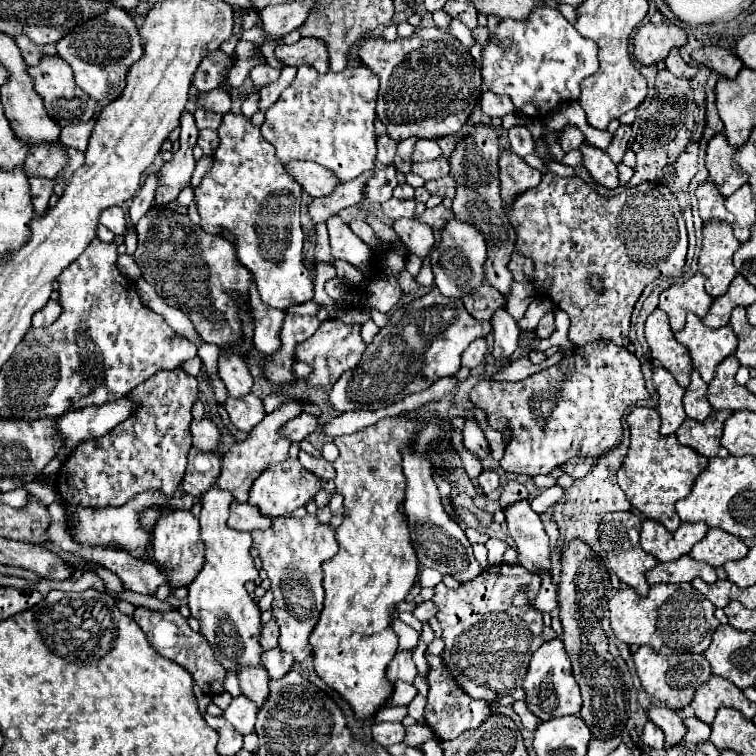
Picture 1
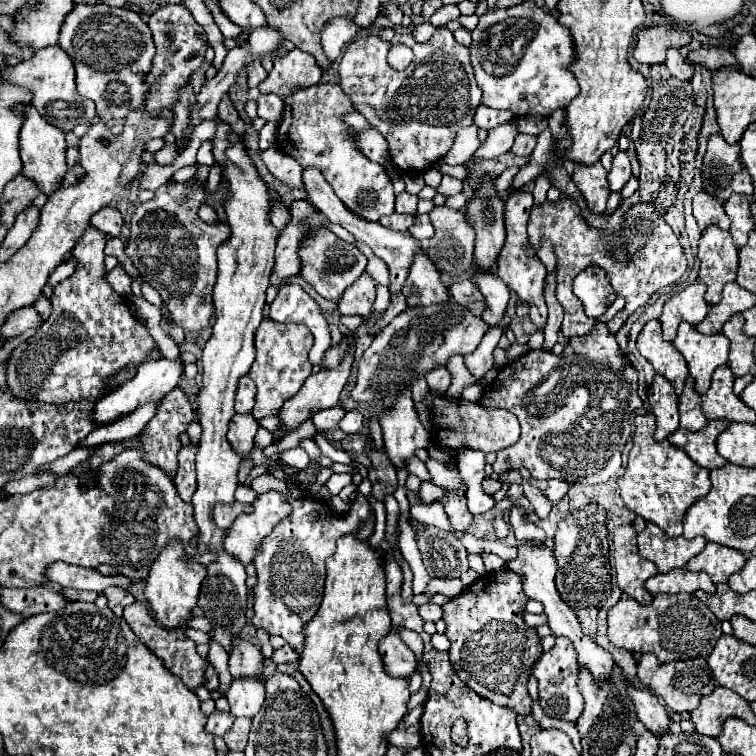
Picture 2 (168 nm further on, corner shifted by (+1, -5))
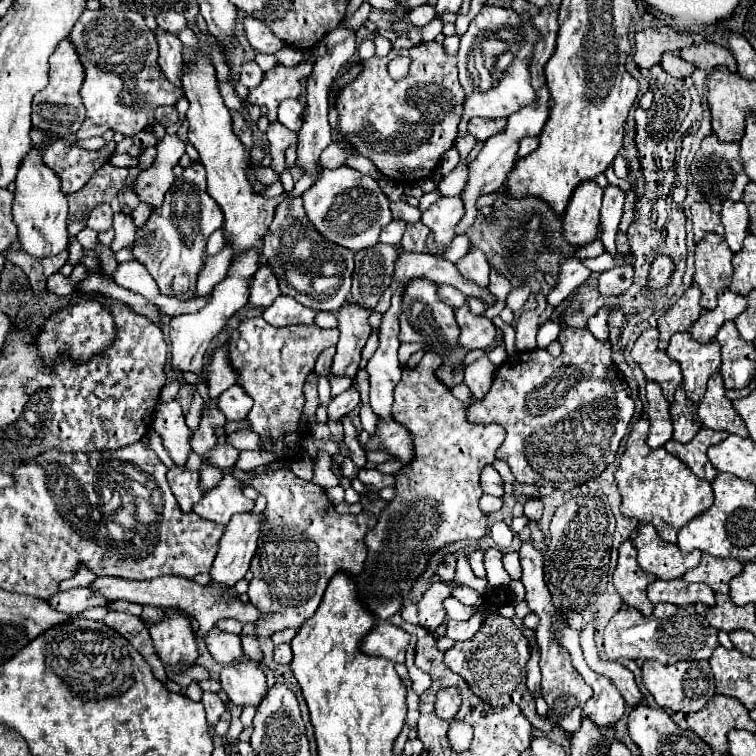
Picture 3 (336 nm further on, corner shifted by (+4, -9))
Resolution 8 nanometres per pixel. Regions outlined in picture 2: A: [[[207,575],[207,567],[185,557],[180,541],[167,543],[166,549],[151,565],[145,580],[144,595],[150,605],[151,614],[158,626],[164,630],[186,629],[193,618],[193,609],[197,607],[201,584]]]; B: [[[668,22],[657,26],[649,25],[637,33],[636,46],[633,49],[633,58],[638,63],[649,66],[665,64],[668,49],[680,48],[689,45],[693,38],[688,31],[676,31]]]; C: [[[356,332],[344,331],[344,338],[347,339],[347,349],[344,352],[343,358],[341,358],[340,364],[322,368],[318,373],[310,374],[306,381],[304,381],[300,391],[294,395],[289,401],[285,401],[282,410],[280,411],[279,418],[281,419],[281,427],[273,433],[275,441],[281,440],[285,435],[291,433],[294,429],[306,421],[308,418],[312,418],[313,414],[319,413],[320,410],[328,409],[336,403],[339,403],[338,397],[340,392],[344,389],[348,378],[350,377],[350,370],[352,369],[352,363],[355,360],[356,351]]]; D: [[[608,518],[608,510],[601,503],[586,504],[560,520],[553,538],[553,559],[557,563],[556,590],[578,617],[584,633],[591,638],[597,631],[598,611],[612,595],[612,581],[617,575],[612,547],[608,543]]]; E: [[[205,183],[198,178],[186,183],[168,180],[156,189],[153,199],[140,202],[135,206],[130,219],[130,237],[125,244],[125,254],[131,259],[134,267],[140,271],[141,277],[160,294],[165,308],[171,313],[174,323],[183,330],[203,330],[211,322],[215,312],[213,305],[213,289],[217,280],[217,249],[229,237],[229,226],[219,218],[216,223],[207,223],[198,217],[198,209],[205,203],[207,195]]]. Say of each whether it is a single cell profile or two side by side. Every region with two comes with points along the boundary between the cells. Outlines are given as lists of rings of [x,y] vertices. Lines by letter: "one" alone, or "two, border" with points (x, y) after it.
A: one
B: one
C: one
D: one
E: one

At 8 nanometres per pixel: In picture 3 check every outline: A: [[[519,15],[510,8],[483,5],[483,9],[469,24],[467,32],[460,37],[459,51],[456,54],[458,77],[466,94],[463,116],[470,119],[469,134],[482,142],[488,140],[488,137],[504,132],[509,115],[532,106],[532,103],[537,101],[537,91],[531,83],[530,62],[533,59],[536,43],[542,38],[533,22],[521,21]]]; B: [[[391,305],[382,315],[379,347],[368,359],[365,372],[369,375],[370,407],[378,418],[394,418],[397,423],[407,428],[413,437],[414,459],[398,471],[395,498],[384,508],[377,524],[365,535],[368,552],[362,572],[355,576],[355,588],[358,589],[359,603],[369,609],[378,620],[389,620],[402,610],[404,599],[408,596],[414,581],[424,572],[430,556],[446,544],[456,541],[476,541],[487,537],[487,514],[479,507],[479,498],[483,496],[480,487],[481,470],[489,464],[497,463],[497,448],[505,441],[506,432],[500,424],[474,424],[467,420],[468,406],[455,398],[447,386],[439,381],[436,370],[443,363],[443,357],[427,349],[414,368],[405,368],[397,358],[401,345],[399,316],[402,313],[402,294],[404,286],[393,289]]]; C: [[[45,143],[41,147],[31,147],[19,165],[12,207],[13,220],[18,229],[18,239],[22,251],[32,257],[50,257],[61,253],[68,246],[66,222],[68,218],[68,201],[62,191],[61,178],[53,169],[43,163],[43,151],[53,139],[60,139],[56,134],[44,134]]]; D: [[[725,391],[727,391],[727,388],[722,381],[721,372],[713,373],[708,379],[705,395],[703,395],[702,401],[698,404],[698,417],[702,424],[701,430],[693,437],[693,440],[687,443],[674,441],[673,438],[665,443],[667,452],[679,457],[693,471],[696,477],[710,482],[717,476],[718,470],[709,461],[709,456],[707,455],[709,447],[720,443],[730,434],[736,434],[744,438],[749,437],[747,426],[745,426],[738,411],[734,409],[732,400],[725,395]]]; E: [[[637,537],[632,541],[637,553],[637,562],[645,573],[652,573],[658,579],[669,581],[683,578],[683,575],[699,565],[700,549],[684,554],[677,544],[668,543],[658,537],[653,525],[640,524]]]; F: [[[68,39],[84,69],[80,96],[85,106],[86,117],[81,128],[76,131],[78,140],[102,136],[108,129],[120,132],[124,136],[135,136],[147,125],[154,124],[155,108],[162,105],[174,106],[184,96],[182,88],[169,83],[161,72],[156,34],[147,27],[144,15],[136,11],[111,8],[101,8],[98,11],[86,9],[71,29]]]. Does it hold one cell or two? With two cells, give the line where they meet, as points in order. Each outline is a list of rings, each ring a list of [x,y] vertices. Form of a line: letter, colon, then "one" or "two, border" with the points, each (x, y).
A: two, border (507, 118), (474, 116), (470, 120)
B: two, border (402, 370), (401, 378), (393, 389), (392, 417)
C: one
D: two, border (702, 427), (721, 429), (730, 433)
E: one
F: one

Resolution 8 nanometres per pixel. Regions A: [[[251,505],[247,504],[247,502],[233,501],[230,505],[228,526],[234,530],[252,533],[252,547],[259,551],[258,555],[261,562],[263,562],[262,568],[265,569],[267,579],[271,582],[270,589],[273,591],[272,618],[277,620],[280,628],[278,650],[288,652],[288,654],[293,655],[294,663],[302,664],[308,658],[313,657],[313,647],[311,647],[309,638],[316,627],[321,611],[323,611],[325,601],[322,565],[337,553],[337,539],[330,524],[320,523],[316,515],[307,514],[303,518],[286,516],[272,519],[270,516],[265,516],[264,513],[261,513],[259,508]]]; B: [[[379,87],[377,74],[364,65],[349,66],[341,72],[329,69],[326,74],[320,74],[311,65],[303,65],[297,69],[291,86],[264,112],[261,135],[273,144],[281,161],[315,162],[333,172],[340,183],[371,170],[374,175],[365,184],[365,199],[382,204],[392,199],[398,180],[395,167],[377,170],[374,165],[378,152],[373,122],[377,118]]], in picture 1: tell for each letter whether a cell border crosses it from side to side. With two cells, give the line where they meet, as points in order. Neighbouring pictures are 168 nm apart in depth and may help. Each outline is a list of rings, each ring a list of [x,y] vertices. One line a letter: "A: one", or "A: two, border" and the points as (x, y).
A: two, border (273, 519), (269, 527), (266, 529), (256, 529), (252, 533)
B: one

